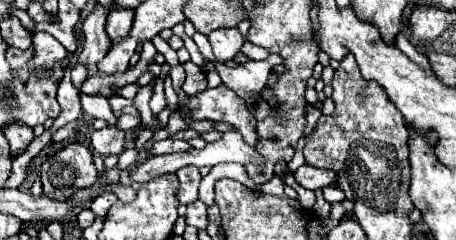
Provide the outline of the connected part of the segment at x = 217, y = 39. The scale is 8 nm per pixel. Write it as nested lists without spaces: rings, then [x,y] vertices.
[[[230,27],[230,29],[218,29],[218,31],[212,31],[208,35],[208,41],[212,45],[212,51],[216,55],[216,59],[220,63],[224,61],[230,61],[234,59],[234,55],[240,51],[240,47],[244,45],[244,37],[240,35],[238,27]]]

